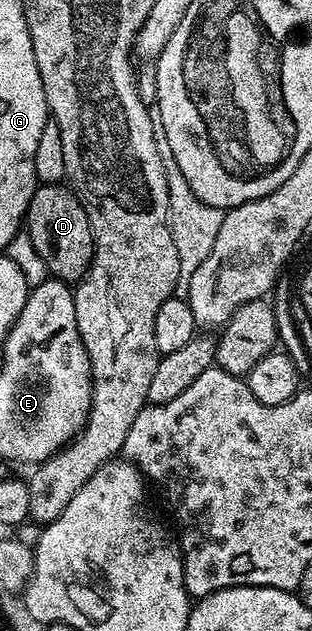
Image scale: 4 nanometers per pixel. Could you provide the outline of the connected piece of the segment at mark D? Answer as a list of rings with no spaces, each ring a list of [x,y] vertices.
[[[63,183],[40,184],[28,203],[26,232],[36,256],[49,268],[55,279],[79,282],[84,279],[92,264],[92,227],[82,202]]]

